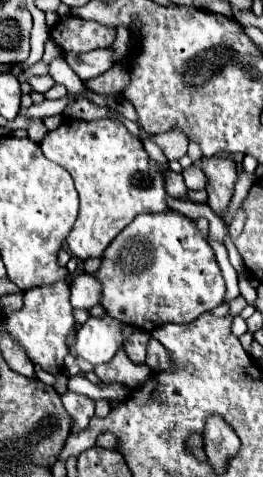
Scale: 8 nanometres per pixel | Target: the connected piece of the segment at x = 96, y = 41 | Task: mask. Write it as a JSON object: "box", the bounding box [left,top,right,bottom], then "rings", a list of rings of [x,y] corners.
{"box":[50,16,116,54],"rings":[[[62,16],[52,28],[50,38],[64,54],[84,54],[96,48],[110,48],[116,40],[112,26],[102,26],[78,16]]]}

